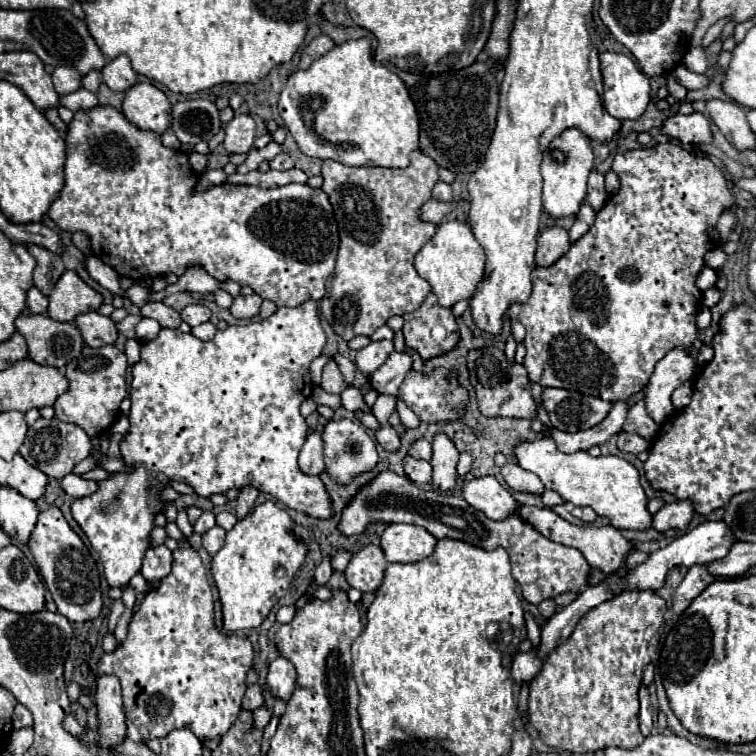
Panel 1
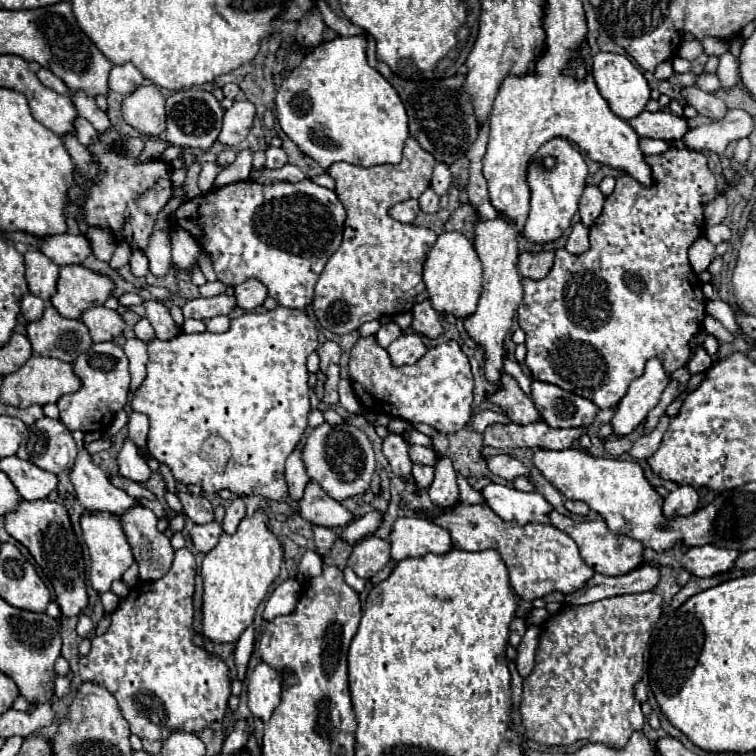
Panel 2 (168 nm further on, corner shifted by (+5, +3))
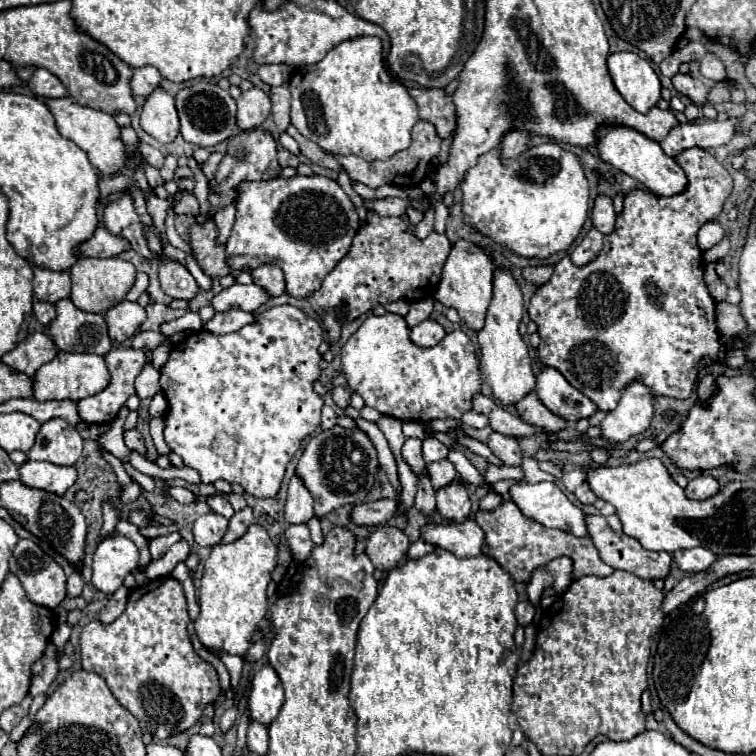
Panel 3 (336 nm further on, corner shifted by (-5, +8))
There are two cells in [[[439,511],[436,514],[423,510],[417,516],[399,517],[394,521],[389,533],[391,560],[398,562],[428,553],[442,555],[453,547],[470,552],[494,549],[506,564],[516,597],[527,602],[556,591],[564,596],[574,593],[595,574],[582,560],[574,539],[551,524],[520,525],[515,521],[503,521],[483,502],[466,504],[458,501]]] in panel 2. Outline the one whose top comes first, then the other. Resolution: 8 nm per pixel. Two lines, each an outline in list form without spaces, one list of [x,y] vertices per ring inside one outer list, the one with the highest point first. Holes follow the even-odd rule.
[[[462,501],[454,506],[440,508],[440,513],[420,511],[428,520],[433,520],[442,529],[449,531],[452,546],[463,551],[478,552],[488,549],[498,551],[506,564],[510,586],[516,597],[523,601],[544,598],[558,591],[564,596],[582,588],[595,574],[579,553],[577,543],[566,532],[545,523],[520,525],[515,521],[503,521],[485,503],[466,504]]]
[[[420,514],[396,519],[390,528],[389,542],[394,562],[428,553],[442,555],[453,549],[449,531]]]

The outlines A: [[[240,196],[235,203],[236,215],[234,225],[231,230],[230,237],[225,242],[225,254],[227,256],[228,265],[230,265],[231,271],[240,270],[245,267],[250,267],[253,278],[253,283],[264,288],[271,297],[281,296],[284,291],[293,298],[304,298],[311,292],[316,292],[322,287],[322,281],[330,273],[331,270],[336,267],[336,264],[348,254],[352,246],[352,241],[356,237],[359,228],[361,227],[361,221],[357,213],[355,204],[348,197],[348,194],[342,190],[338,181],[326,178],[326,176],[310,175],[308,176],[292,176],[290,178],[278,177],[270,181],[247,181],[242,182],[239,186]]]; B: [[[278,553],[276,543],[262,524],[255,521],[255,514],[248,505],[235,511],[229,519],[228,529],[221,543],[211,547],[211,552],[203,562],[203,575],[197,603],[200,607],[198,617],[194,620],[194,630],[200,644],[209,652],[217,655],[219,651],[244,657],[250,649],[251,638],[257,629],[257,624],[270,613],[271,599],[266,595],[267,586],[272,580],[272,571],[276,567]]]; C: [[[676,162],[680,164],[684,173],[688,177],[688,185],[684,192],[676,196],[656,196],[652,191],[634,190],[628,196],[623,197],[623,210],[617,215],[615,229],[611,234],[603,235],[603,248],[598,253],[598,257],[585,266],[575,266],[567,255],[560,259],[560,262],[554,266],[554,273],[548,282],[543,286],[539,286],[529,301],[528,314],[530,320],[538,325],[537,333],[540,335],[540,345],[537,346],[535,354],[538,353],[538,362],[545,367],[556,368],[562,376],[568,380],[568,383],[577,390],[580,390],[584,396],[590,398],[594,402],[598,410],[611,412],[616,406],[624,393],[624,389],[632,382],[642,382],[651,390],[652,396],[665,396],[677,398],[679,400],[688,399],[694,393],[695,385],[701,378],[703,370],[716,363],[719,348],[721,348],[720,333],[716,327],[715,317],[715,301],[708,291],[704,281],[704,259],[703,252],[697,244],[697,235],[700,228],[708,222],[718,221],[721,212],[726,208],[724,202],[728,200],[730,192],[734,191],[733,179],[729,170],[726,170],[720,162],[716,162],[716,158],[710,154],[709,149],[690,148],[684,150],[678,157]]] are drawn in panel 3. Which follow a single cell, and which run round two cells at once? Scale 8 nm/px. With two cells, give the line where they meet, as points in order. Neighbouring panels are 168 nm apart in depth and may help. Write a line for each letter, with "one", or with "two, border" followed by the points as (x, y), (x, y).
A: two, border (251, 269), (261, 263), (276, 265), (283, 273), (285, 290)
B: two, border (255, 522), (233, 541), (220, 543)
C: one

